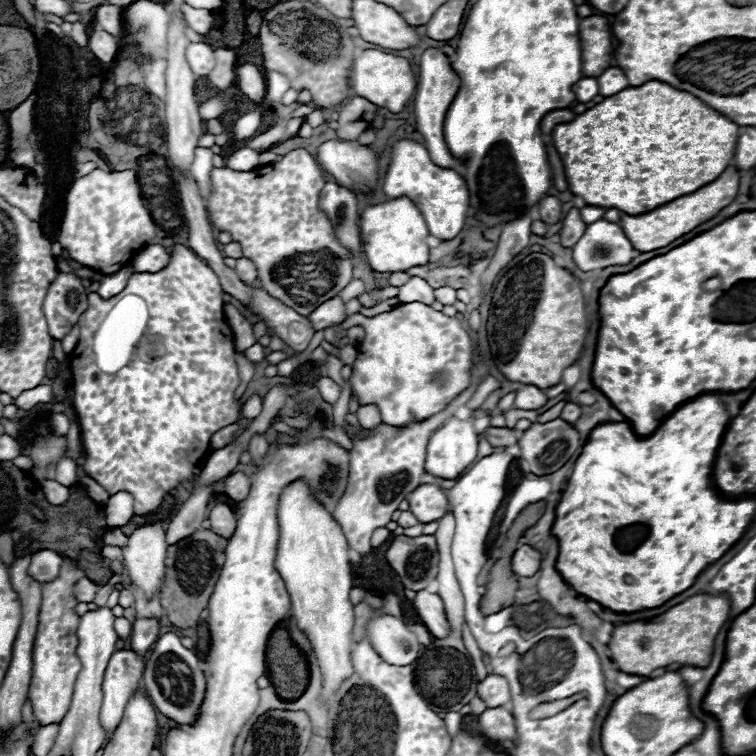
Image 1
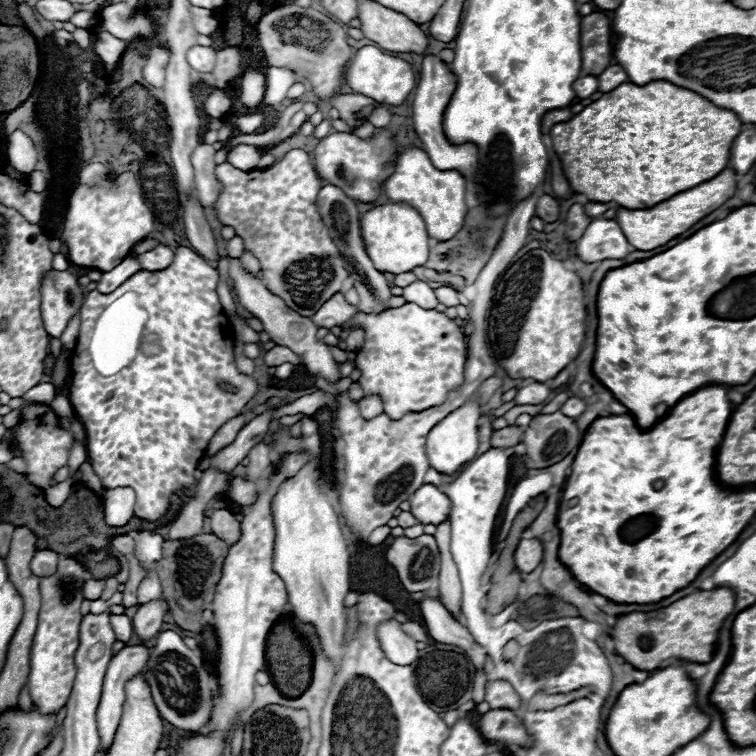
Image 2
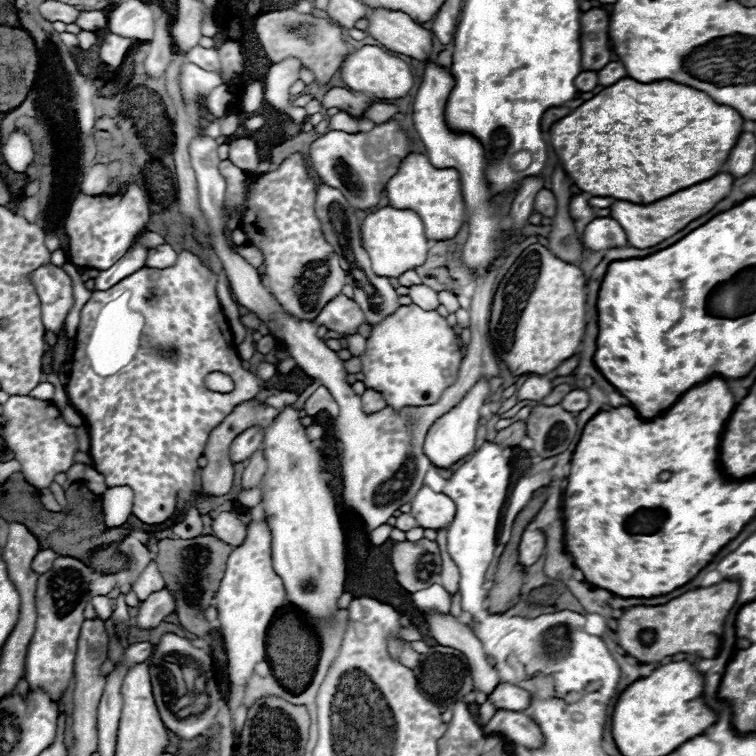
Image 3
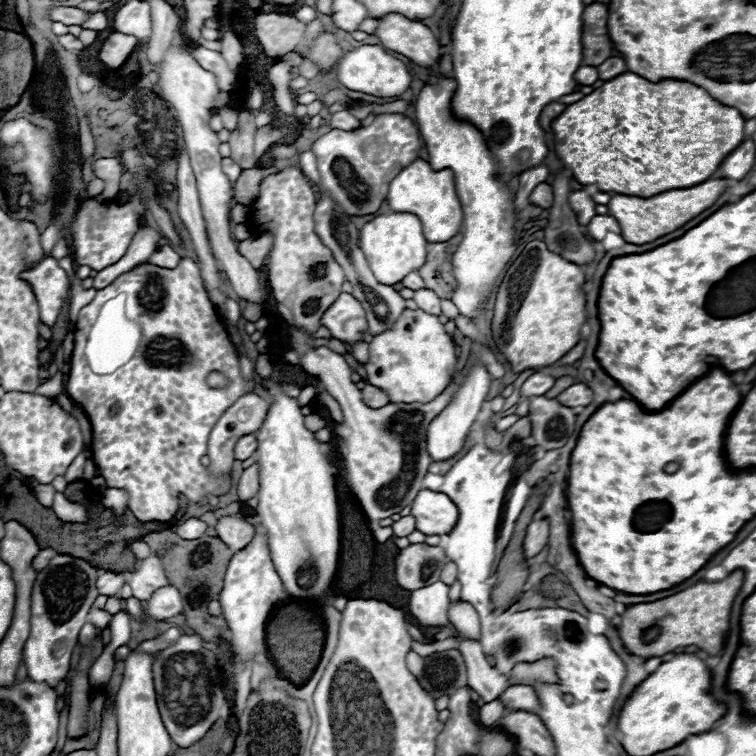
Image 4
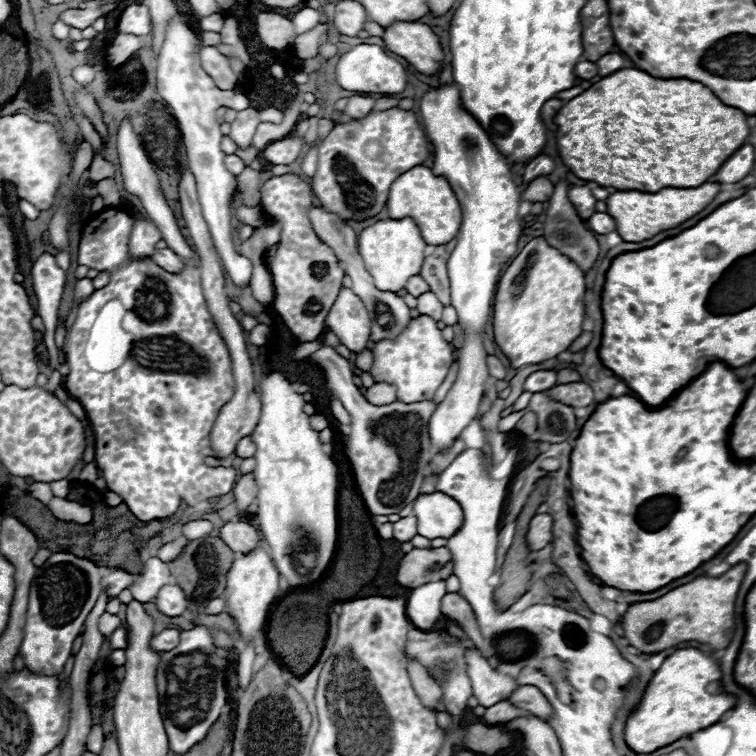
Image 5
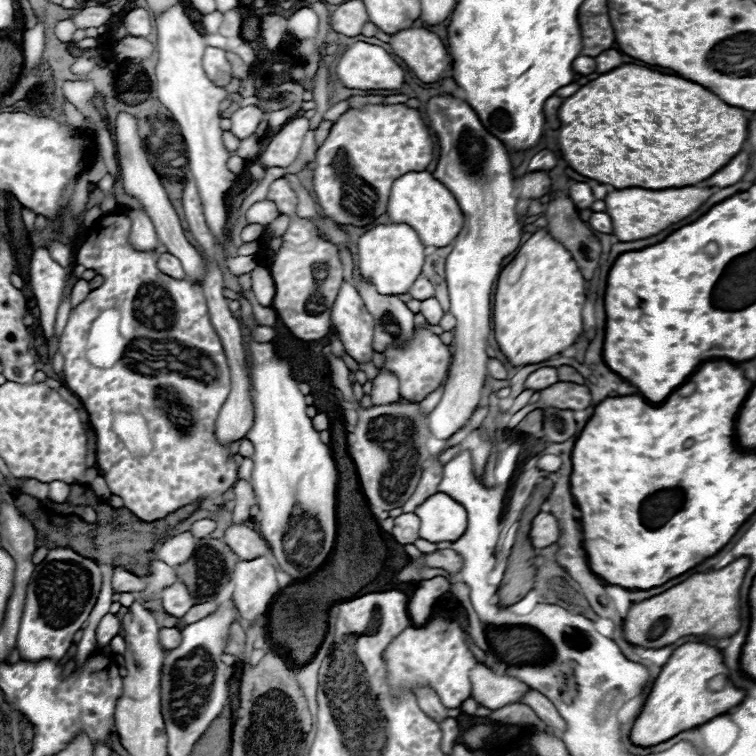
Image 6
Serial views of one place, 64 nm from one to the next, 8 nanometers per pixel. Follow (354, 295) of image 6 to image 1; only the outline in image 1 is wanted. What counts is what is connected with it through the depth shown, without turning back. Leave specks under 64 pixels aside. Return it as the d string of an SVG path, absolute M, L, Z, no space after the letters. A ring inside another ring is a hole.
M340 296L336 298L330 298L328 302L320 304L310 316L308 320L312 322L314 330L324 330L328 326L336 326L336 324L342 324L346 320L346 306L342 302Z

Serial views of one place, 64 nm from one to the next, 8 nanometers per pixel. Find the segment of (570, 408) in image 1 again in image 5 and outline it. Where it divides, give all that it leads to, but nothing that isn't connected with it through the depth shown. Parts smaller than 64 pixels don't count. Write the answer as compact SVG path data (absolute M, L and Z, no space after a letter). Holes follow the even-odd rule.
M570 382L570 384L560 384L560 386L552 386L550 390L546 390L546 394L564 404L564 406L572 406L572 408L580 408L580 406L588 406L592 404L592 388L584 382Z

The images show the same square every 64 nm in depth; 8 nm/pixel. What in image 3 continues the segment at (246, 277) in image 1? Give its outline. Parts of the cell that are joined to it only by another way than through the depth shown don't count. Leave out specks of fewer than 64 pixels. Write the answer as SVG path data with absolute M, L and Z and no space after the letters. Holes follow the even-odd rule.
M242 244L242 246L238 246L238 254L248 262L248 264L252 264L254 268L262 268L262 262L264 262L264 256L262 256L262 252L256 248L256 246L250 246L250 244Z

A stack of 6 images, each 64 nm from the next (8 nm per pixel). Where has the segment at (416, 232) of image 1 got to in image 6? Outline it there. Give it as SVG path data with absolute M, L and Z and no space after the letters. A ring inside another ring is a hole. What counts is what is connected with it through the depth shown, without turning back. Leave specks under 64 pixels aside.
M408 224L376 226L356 242L356 266L360 274L384 296L406 294L412 282L420 276L424 264L424 244L416 230Z

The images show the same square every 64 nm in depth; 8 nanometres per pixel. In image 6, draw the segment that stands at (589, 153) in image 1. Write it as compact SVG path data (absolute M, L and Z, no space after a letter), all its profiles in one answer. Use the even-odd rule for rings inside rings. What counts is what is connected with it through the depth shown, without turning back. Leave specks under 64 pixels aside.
M636 64L618 66L582 86L562 102L558 118L564 124L560 128L558 146L568 166L586 178L610 184L616 190L668 190L694 186L726 166L742 150L742 144L748 138L748 120L742 108L726 104L696 82Z

